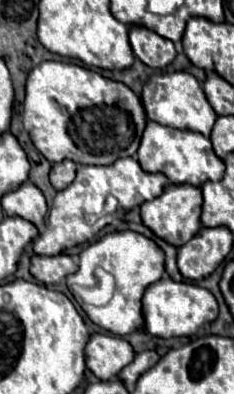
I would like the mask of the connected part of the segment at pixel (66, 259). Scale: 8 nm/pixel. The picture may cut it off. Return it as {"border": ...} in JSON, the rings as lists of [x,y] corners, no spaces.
{"border":[[[35,255],[31,257],[31,273],[45,285],[55,285],[77,271],[77,263],[69,255]]]}

